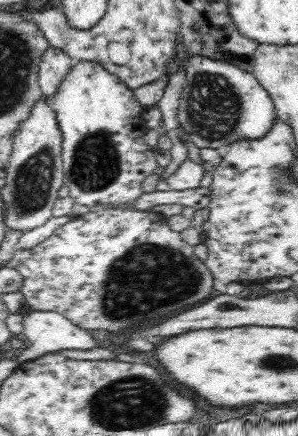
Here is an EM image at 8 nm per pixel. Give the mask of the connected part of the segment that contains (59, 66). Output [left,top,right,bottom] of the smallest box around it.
[38,45,75,100]

